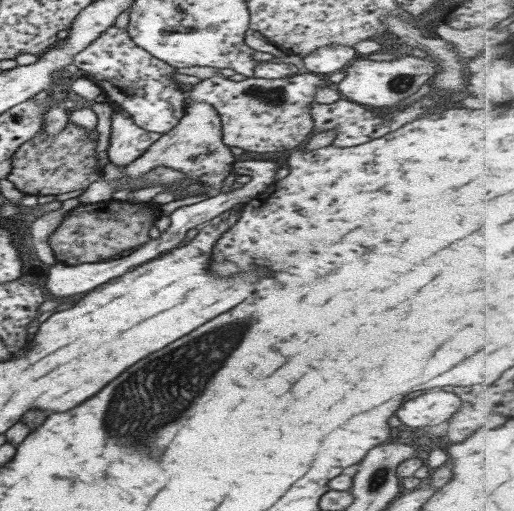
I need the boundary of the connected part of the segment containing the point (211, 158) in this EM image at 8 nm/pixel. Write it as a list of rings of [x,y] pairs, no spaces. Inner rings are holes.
[[[187,102],[184,108],[184,115],[180,121],[171,130],[163,133],[155,142],[152,142],[143,154],[135,157],[135,160],[129,161],[122,166],[119,172],[122,173],[120,179],[106,181],[103,179],[94,180],[89,186],[83,189],[77,200],[80,204],[95,204],[108,201],[116,197],[116,191],[121,184],[129,182],[131,178],[136,178],[140,174],[149,172],[154,166],[166,166],[173,170],[182,172],[184,176],[191,180],[198,181],[205,186],[203,192],[196,195],[176,199],[157,206],[159,215],[168,216],[178,207],[194,204],[211,197],[214,193],[223,188],[223,180],[232,170],[232,163],[237,158],[237,153],[230,147],[225,146],[222,141],[222,126],[220,125],[219,115],[212,106],[206,103]]]

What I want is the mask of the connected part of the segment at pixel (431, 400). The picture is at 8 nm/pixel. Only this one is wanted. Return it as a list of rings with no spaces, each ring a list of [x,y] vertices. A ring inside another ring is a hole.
[[[425,392],[411,400],[405,400],[399,410],[395,412],[397,418],[411,428],[435,426],[446,422],[451,414],[461,406],[461,398],[468,396],[455,396],[457,392]]]

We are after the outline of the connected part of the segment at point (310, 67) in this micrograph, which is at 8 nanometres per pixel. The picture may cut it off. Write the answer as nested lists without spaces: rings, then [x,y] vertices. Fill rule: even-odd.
[[[330,44],[316,48],[311,54],[301,56],[303,63],[301,69],[307,73],[326,77],[332,72],[342,71],[357,56],[353,47]]]

